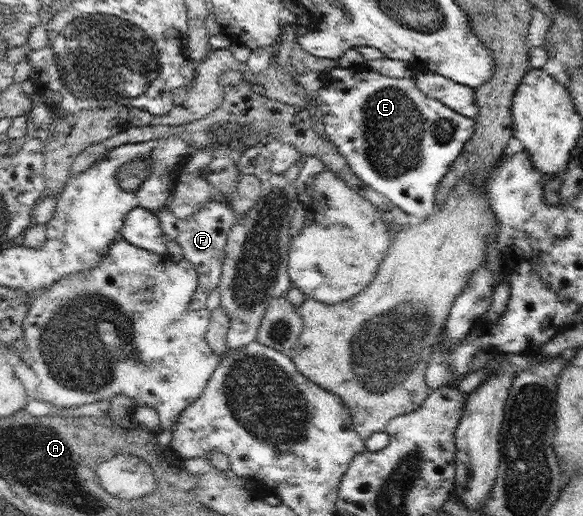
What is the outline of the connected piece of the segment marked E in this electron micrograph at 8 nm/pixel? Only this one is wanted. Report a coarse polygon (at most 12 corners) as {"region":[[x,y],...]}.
{"region":[[320,73],[325,136],[406,217],[476,121],[412,77]]}

